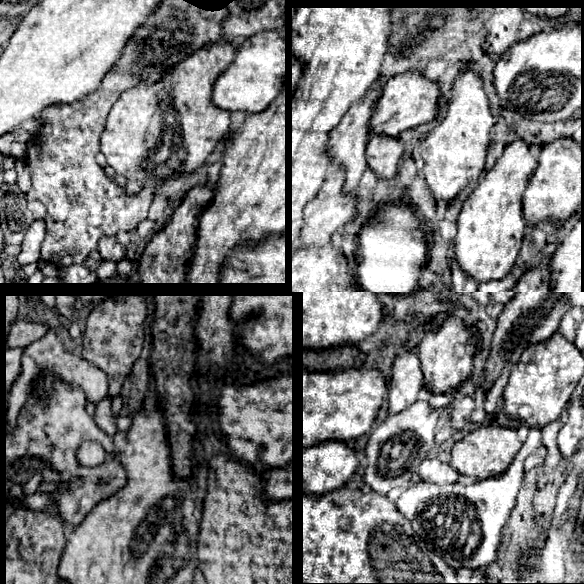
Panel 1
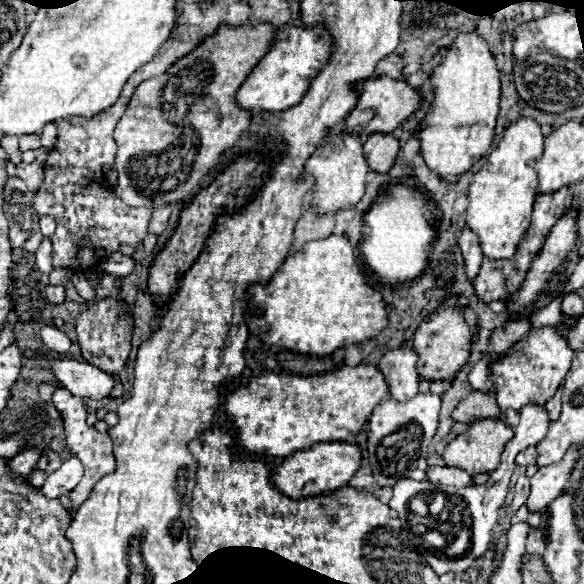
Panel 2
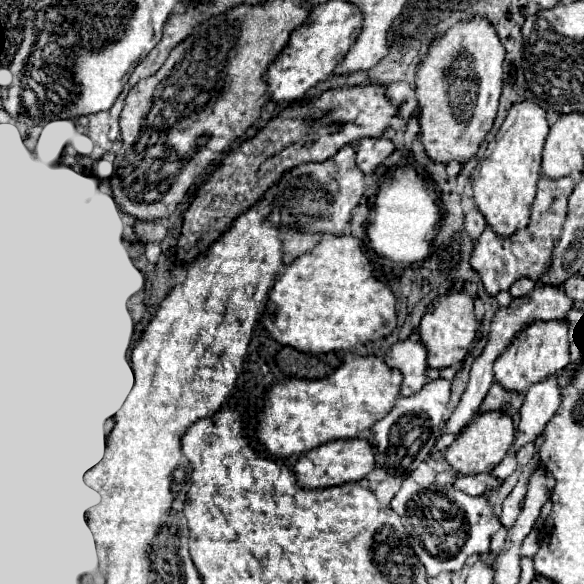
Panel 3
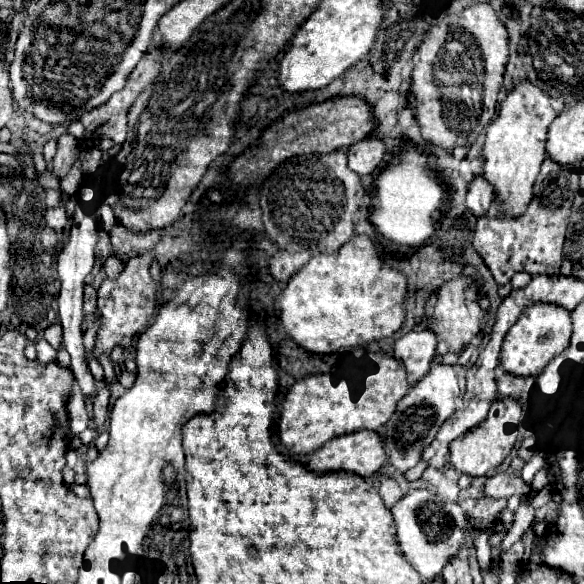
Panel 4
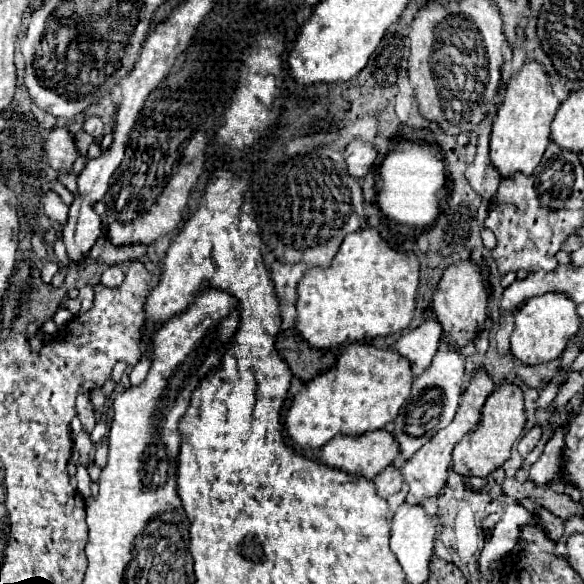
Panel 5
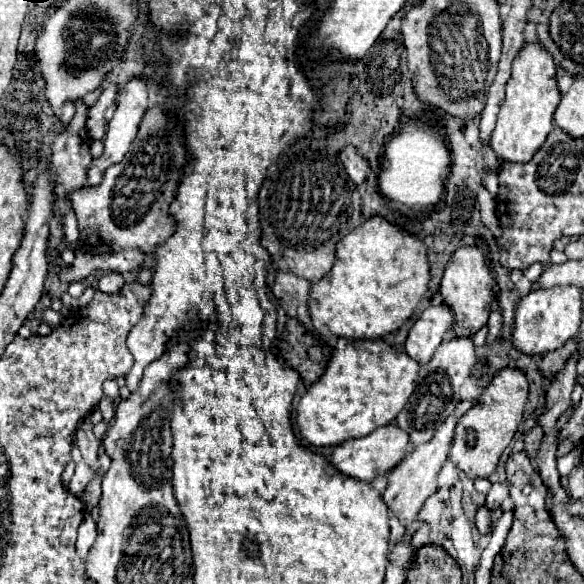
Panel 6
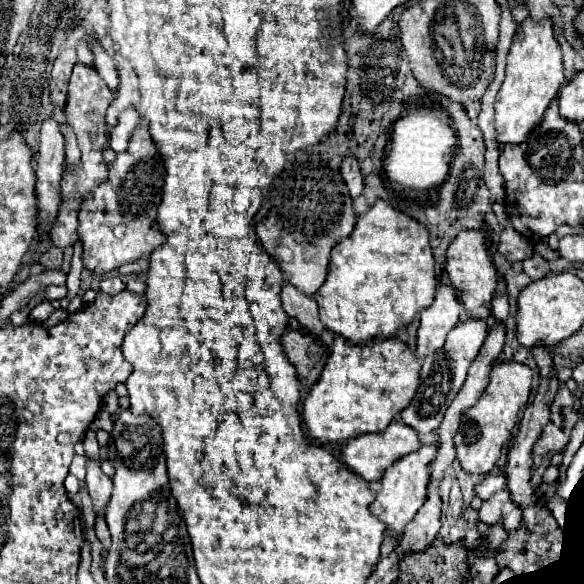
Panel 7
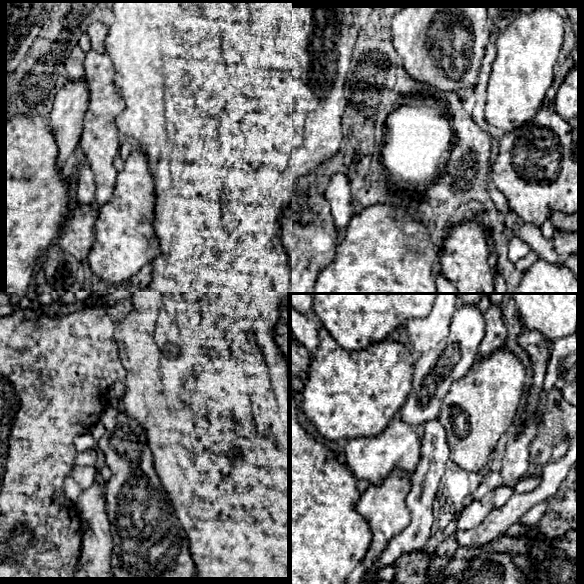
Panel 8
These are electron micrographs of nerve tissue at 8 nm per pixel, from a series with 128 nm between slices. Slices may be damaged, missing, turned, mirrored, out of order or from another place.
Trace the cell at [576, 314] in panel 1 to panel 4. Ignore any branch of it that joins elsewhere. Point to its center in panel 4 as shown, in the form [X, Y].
[582, 270]

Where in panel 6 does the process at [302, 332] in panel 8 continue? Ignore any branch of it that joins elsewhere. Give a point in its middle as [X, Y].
[292, 292]

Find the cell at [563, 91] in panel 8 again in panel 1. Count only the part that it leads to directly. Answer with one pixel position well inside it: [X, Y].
[558, 186]

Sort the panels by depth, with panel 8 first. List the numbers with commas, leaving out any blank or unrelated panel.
8, 7, 6, 5, 4, 3, 2, 1

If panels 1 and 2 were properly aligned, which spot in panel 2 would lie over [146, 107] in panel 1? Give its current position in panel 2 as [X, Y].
[154, 117]

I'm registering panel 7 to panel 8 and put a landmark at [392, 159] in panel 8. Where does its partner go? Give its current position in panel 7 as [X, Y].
[400, 151]

